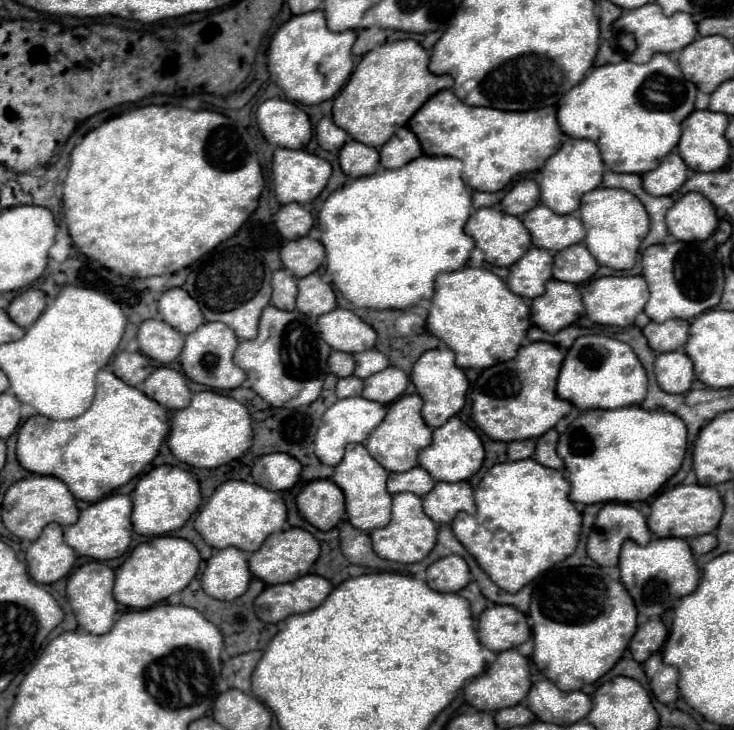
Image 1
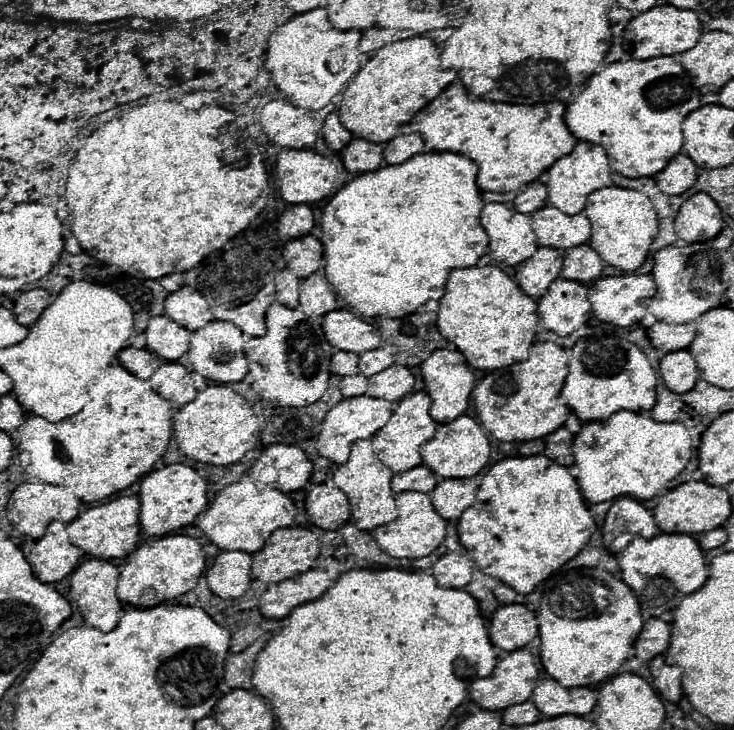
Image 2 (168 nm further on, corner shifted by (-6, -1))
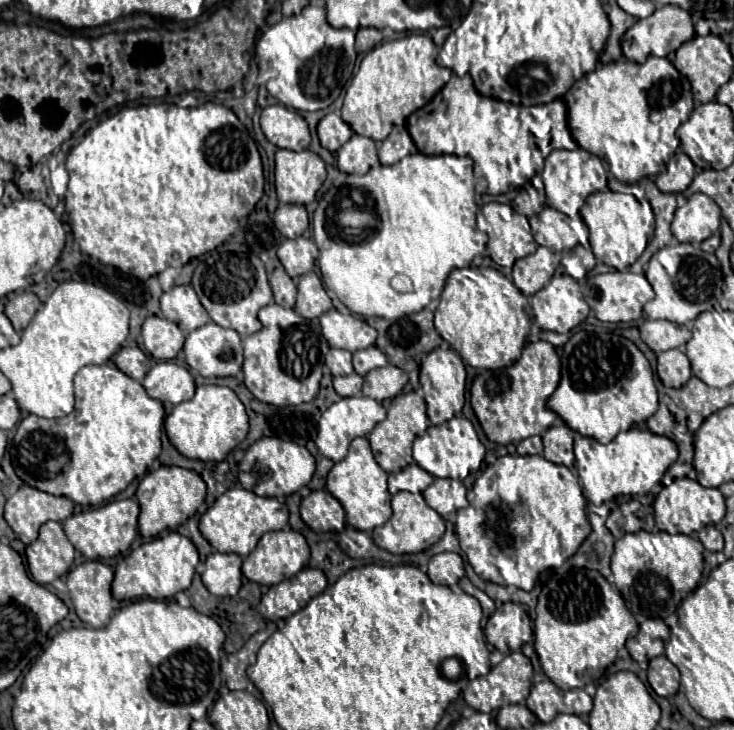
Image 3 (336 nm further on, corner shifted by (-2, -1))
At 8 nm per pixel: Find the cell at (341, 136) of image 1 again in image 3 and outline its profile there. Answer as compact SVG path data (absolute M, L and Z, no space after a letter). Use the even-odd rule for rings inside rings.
M334 112L326 114L320 122L318 122L318 138L322 148L336 152L346 140L350 140L352 136L352 128Z

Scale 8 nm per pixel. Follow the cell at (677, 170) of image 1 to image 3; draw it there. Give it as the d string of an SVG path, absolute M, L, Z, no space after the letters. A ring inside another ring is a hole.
M678 150L668 162L666 172L658 174L656 186L660 188L660 192L678 194L690 186L692 178L694 178L694 164L682 150Z

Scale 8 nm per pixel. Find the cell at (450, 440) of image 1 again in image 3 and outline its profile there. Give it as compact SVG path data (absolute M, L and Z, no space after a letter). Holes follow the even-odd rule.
M452 418L440 426L428 426L428 430L414 440L414 460L432 476L464 480L468 474L478 472L484 460L484 446L478 440L472 422L466 418Z

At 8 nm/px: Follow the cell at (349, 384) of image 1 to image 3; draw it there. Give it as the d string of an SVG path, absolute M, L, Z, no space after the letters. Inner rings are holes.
M358 374L338 376L338 378L334 378L334 390L340 396L360 396L362 394L362 382L364 382L364 378Z

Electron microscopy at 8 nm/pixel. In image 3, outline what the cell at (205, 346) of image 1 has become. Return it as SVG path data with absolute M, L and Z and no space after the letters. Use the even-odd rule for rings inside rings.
M208 322L186 336L184 354L190 368L202 376L236 376L242 368L242 342L236 330Z

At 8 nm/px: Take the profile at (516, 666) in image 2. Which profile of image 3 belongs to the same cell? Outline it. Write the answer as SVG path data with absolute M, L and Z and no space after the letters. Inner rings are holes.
M512 652L512 654L504 656L504 660L500 664L496 664L484 678L469 681L463 691L463 698L469 706L472 706L474 710L480 710L480 712L498 710L504 704L520 704L520 702L526 700L526 696L530 692L533 674L534 671L530 660L522 652Z

